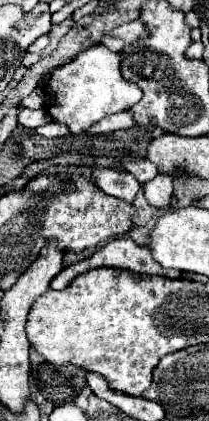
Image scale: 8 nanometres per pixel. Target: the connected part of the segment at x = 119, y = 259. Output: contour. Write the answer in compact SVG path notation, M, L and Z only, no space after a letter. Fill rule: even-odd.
M118 238L118 240L112 240L108 246L100 248L94 256L86 258L86 260L80 260L68 268L64 268L56 278L54 282L50 284L52 290L64 290L66 286L70 286L70 282L92 270L92 268L124 268L124 270L130 270L134 274L150 274L150 276L164 276L164 278L180 278L182 272L178 270L172 270L172 268L164 268L160 266L150 248L146 246L140 246L136 242L132 242L130 238Z

